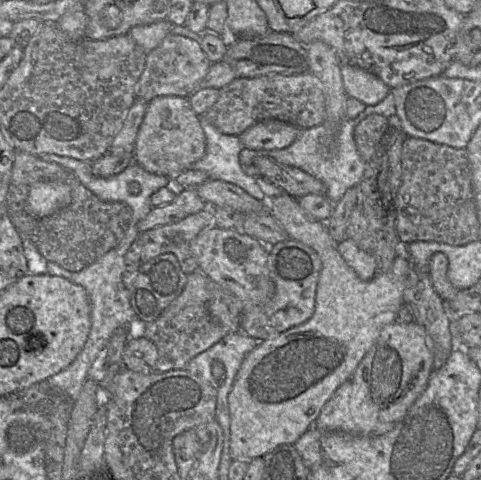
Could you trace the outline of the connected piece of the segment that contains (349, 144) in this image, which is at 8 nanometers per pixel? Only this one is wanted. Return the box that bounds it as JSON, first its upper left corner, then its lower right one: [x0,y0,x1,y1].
[239,91,396,203]

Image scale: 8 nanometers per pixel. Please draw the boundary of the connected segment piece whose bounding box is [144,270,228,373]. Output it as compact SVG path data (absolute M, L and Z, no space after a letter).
M200 270L188 274L181 294L168 305L157 320L146 323L144 337L151 340L158 351L155 372L185 369L192 358L228 334L227 330L215 322L208 312L209 282L214 281Z

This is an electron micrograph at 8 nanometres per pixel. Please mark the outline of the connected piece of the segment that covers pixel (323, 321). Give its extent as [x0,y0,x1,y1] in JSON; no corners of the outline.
[228,192,413,463]

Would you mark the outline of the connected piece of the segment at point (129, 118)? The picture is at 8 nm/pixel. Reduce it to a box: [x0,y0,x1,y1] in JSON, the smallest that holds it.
[108,99,148,154]

